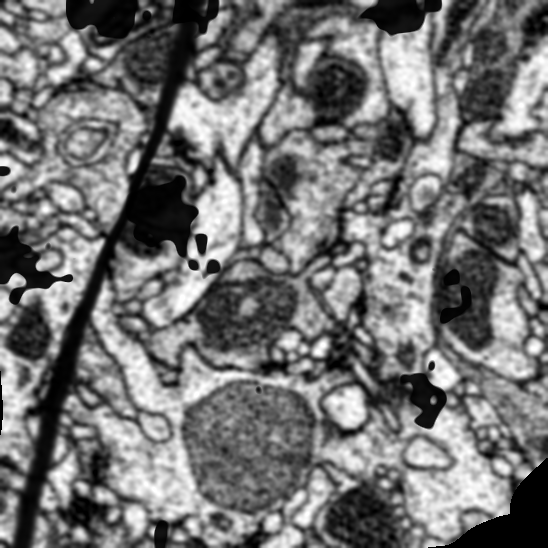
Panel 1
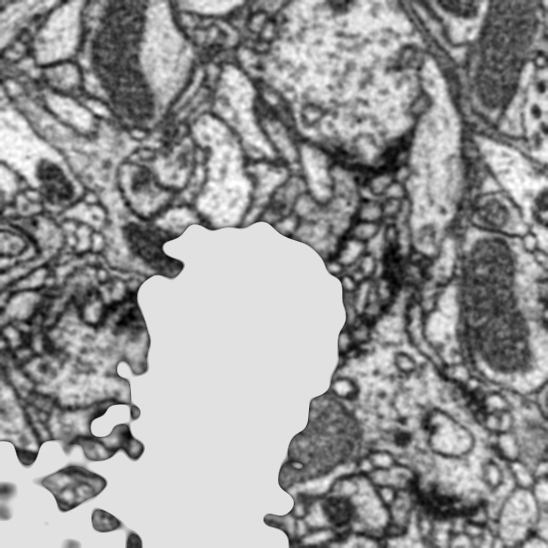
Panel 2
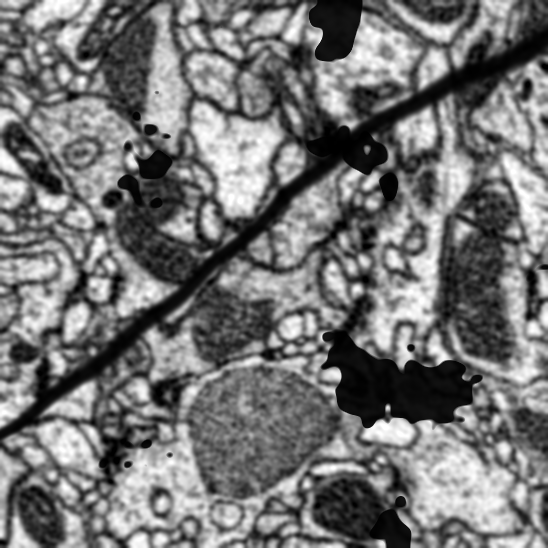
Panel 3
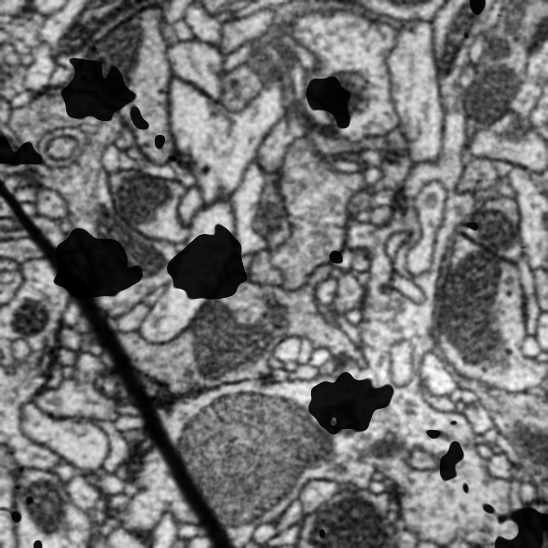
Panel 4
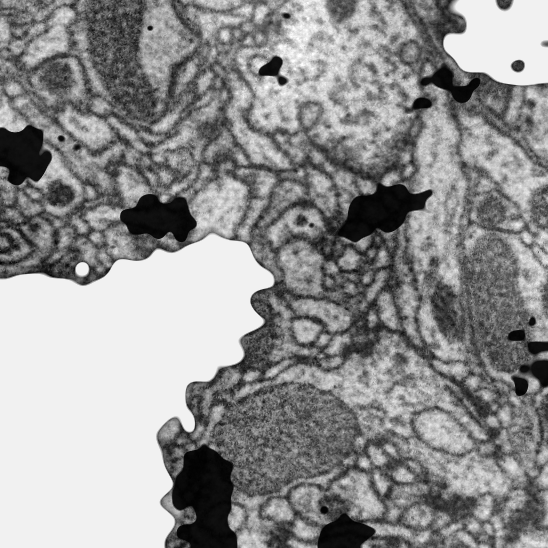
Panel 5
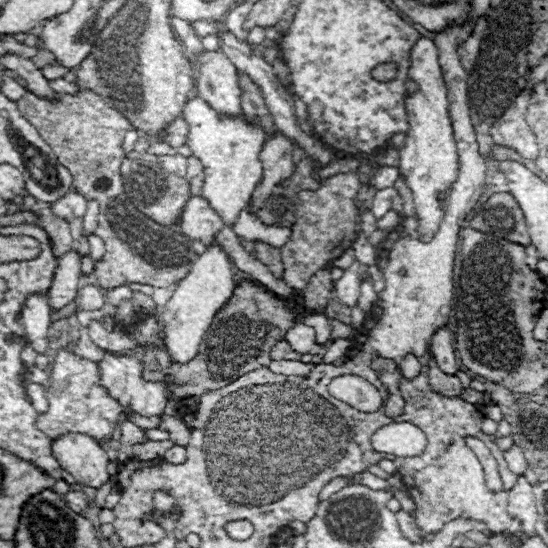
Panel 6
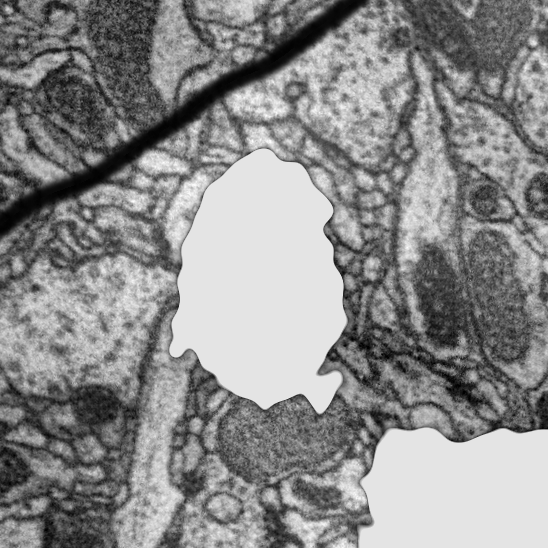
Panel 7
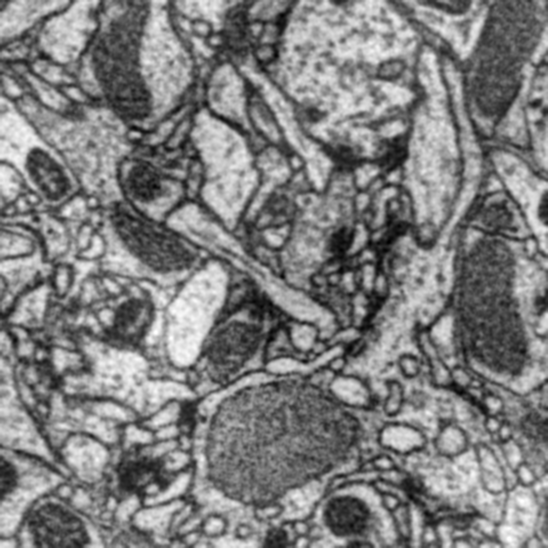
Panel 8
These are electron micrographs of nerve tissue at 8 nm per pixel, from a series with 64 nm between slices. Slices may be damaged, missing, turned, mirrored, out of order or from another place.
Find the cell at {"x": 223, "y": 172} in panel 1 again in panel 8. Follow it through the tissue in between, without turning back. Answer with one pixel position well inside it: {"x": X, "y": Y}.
{"x": 201, "y": 302}

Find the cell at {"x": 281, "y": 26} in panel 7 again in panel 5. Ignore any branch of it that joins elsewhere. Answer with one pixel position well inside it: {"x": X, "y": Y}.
{"x": 261, "y": 16}

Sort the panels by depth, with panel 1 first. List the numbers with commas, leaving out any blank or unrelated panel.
1, 4, 3, 6, 8, 2, 5, 7

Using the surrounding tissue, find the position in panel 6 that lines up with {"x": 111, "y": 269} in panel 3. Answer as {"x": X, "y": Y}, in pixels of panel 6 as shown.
{"x": 99, "y": 252}

